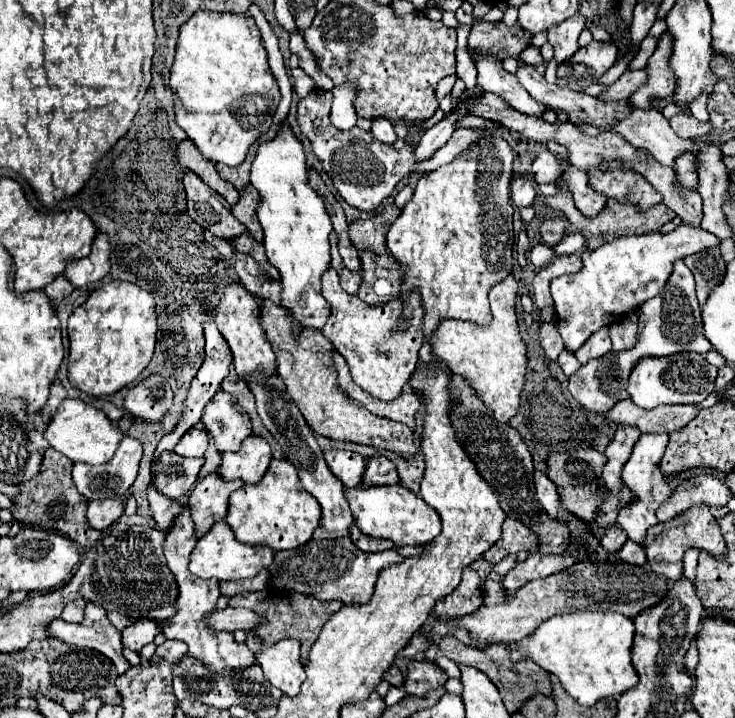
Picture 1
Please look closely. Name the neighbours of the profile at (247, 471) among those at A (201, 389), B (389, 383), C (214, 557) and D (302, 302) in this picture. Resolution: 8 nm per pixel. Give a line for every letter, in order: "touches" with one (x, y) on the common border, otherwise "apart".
A: apart
B: apart
C: apart
D: apart

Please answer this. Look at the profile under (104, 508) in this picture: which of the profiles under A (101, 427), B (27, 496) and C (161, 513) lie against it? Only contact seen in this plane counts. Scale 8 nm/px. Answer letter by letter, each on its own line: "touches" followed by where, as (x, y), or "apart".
A: apart
B: touches (89, 522)
C: apart

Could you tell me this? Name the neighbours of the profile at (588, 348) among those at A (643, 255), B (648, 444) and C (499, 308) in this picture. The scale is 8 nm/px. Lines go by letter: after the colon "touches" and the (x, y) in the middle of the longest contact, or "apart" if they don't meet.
A: touches (589, 337)
B: apart
C: apart

